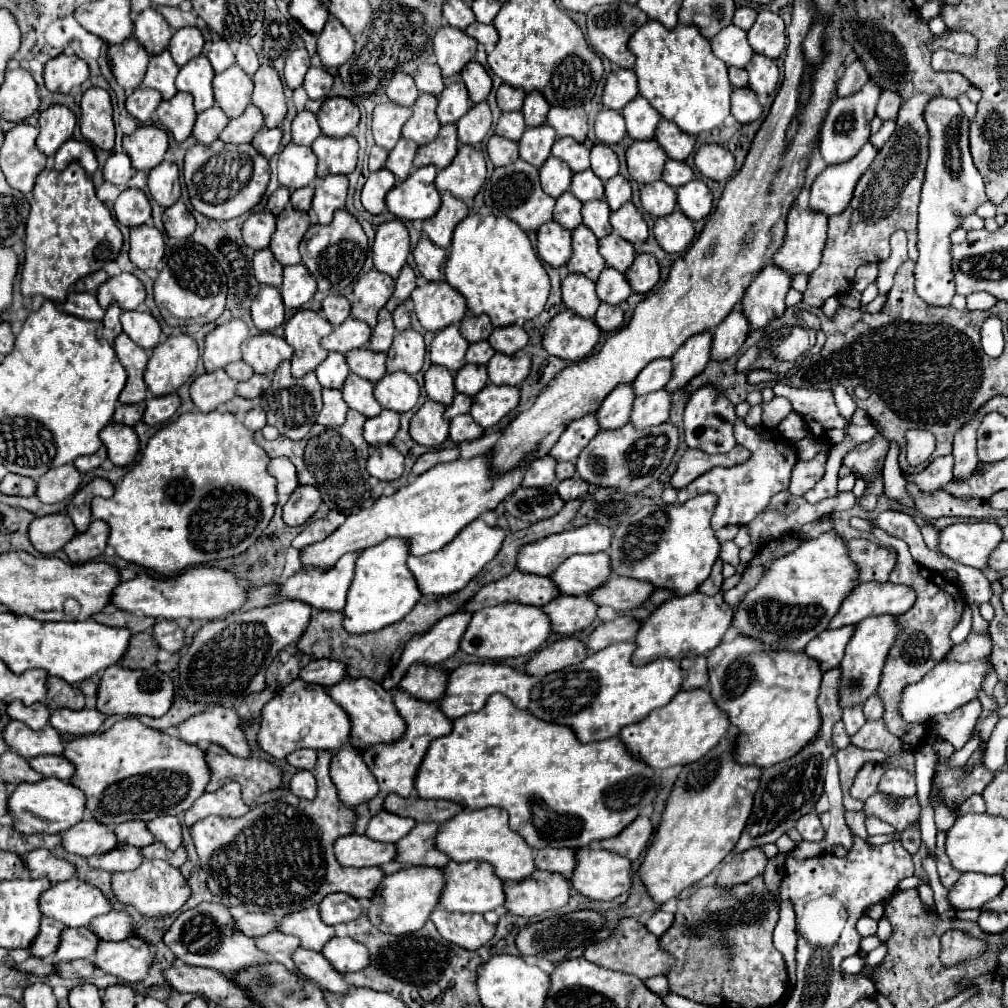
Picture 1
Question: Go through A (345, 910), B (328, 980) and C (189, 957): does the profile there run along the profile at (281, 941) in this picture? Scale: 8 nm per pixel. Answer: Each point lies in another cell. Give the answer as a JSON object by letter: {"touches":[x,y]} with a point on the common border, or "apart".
{"A":"apart","B":{"touches":[292,959]},"C":{"touches":[261,950]}}

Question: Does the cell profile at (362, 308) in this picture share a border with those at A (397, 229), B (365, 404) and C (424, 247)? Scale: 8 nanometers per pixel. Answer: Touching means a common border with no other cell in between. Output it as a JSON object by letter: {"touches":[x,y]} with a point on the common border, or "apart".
{"A":{"touches":[385,273]},"B":"apart","C":"apart"}

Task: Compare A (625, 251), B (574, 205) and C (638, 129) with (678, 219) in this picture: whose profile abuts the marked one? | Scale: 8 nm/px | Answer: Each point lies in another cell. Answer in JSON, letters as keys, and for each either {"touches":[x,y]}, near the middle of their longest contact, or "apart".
{"A":"apart","B":"apart","C":"apart"}

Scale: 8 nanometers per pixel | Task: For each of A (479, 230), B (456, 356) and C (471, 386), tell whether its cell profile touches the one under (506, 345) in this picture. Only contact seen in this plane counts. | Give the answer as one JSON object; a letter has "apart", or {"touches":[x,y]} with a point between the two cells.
{"A":{"touches":[504,326]},"B":"apart","C":"apart"}

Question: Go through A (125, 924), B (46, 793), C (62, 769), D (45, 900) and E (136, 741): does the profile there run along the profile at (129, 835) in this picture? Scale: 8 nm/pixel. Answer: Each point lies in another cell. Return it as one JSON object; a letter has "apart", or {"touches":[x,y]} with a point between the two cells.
{"A":"apart","B":"apart","C":"apart","D":"apart","E":{"touches":[129,820]}}

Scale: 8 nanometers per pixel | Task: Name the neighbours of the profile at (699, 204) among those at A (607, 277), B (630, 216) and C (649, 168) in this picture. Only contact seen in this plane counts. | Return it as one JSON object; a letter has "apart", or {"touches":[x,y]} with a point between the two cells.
{"A":"apart","B":"apart","C":"apart"}

